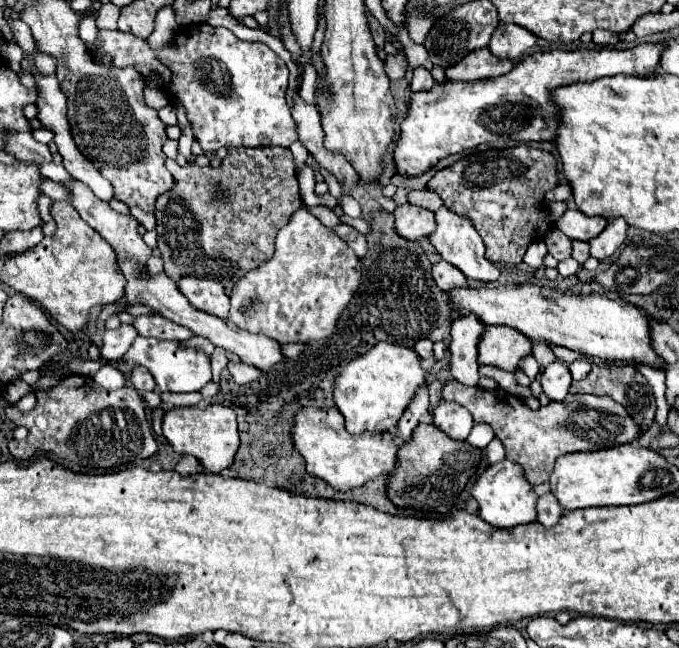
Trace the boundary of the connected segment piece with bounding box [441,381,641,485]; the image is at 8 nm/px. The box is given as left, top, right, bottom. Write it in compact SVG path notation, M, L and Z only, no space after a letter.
M447 381L441 389L441 399L455 401L469 409L475 423L491 425L495 437L505 447L505 459L521 465L523 475L531 485L539 485L549 479L553 463L559 455L631 443L641 433L627 411L611 397L567 395L563 401L551 401L547 407L533 411L519 397L503 393L499 387L487 391L481 387L467 387L459 381Z

